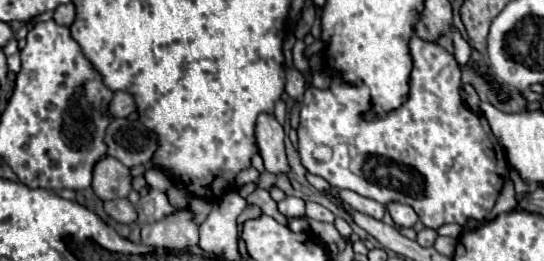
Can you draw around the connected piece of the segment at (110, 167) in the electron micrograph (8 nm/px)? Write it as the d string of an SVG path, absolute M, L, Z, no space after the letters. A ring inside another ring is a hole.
M112 156L100 158L94 164L92 190L102 202L126 198L130 192L130 170Z

